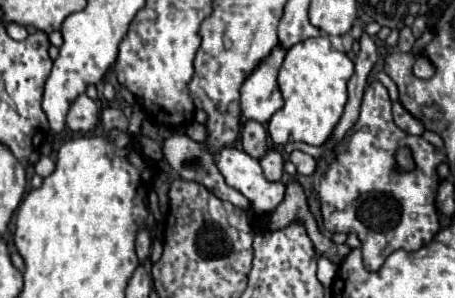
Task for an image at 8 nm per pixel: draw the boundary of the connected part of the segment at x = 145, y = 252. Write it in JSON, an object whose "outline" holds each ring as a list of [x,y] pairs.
{"outline":[[[141,229],[137,233],[137,241],[135,241],[135,247],[137,247],[137,257],[139,261],[145,261],[149,257],[149,251],[151,251],[151,235],[147,229]]]}

